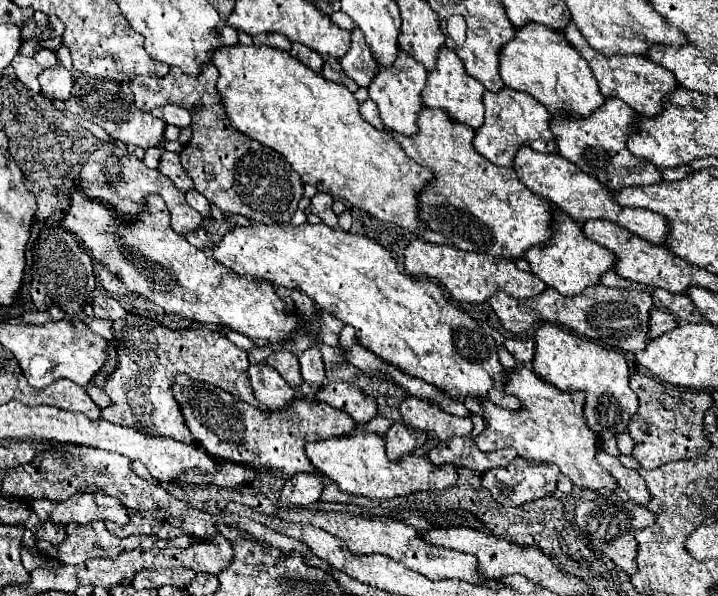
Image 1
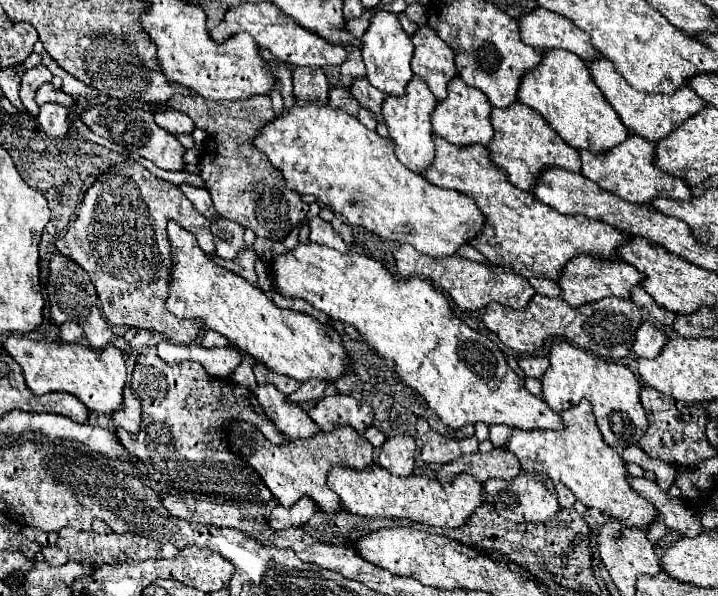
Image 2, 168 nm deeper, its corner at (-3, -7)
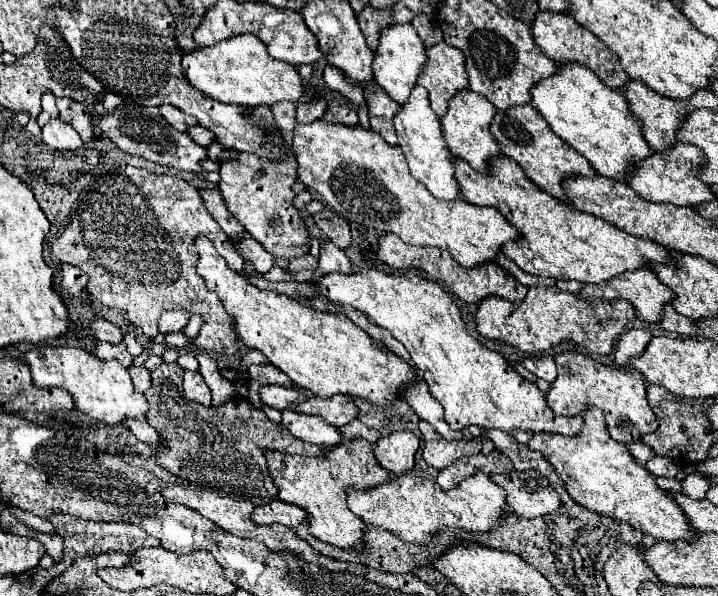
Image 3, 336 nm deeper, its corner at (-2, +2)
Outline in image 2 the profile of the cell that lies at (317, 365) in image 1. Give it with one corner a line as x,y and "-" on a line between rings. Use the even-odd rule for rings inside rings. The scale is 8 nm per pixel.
307,380
301,384
301,388
293,394
287,396
287,402
293,402
293,404
305,404
305,402
311,402
311,400
319,400
323,396
327,388
327,382
323,380

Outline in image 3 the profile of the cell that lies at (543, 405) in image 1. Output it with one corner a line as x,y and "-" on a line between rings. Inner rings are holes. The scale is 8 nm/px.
586,407
582,419
584,427
580,429
580,435
564,439
564,435
532,433
528,447
532,451
544,453
554,471
564,481
570,497
582,507
616,517
632,525
636,531
652,535
658,541
688,539
688,535
692,535
692,529
678,503
674,503
670,493
662,491
654,483
652,475
634,461
624,443
610,439
602,411
596,407

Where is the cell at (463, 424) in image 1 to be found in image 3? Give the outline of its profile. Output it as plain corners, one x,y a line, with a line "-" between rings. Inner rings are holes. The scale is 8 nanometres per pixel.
420,421
418,423
422,437
424,437
424,451
422,457
428,465
436,467
436,469
444,469
450,463
454,463
456,459
464,457
464,455
474,455
480,453
480,441
472,439
472,441
446,441
430,423

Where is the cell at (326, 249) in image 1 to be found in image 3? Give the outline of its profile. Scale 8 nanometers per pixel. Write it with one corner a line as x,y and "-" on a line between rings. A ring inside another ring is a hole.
358,269
354,273
328,273
320,277
314,287
322,297
362,311
372,323
388,329
406,345
430,393
444,407
444,419
450,429
460,431
468,425
478,425
500,431
524,429
560,435
576,435
580,431
580,415
554,415
534,381
526,381
500,353
480,345
480,341
466,331
456,303
438,283
412,271
394,275
378,269

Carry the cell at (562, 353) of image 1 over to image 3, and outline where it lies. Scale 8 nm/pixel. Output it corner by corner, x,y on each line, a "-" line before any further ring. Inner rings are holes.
564,351
556,355
556,365
558,377
550,383
546,393
546,403
556,415
580,415
586,405
594,405
604,413
608,435
620,443
634,443
642,435
658,429
656,417
646,401
646,385
640,371
624,371
612,365
604,365
578,351

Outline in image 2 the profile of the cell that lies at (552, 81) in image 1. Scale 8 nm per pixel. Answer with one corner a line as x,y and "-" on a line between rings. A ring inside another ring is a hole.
549,52
549,56
543,56
543,62
535,70
531,70
523,76
517,96
519,96
521,104
537,110
547,120
547,124
575,150
589,150
593,154
603,154
603,152
611,150
613,144
625,142
629,136
627,126
621,122
621,118
613,110
613,106
605,100
601,90
591,80
591,74
589,74
585,62
577,60
577,56
573,56
569,52

